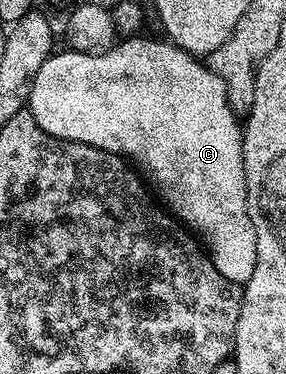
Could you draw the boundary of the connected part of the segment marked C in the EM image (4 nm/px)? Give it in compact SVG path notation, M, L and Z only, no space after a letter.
M136 36L116 41L114 46L110 46L108 50L102 50L100 54L86 54L80 50L72 50L70 48L64 49L64 54L59 54L59 52L52 53L51 57L45 60L45 64L41 64L41 68L37 73L35 73L35 78L31 82L31 92L29 95L29 109L31 111L31 115L37 120L37 124L42 130L49 132L53 136L57 136L58 138L68 138L74 142L96 146L110 154L120 155L126 159L128 163L134 164L138 167L141 171L142 177L150 183L153 190L153 185L155 185L156 191L154 190L154 193L156 195L159 193L160 196L167 201L167 203L165 203L166 209L170 211L170 213L174 215L180 223L186 224L192 231L194 231L197 235L198 241L202 243L207 253L211 255L211 262L217 268L217 272L221 272L221 276L225 276L225 280L233 280L234 282L245 284L249 280L249 276L253 276L253 268L257 268L257 236L255 235L255 229L253 228L253 220L247 211L247 181L245 180L245 160L243 159L243 126L241 125L240 119L237 117L235 111L232 110L229 100L227 99L227 84L221 80L221 76L217 76L212 72L210 65L208 65L206 61L200 60L196 55L190 54L189 52L185 52L180 48L180 46L176 46L174 42L164 40L162 37L159 37L160 39L147 37L148 36Z

